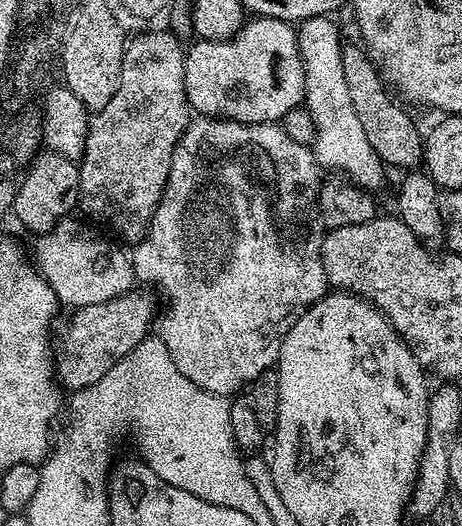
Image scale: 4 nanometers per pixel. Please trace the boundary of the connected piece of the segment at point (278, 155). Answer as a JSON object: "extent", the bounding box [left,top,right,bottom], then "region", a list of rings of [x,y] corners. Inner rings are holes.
{"extent":[133,118,329,398],"region":[[[195,118],[188,123],[187,129],[184,130],[183,136],[177,142],[175,147],[175,153],[171,159],[171,169],[167,175],[167,181],[163,187],[163,193],[159,199],[159,205],[155,207],[154,214],[151,215],[149,221],[149,227],[146,229],[147,237],[136,246],[135,252],[133,251],[133,261],[135,268],[135,275],[140,281],[148,280],[151,284],[163,284],[163,288],[167,291],[167,313],[163,316],[163,332],[161,332],[161,338],[165,342],[165,346],[169,350],[169,354],[173,358],[173,362],[177,366],[177,370],[181,370],[181,374],[185,374],[185,378],[189,378],[198,388],[204,388],[207,392],[214,392],[216,396],[226,396],[228,398],[234,397],[235,391],[238,388],[246,389],[248,386],[255,383],[255,379],[260,376],[263,372],[270,372],[276,367],[279,355],[283,349],[283,343],[285,338],[289,334],[289,330],[297,322],[297,318],[301,318],[301,314],[306,312],[311,305],[315,304],[321,297],[328,295],[329,285],[327,282],[327,275],[325,274],[325,266],[323,265],[323,238],[324,233],[320,232],[310,232],[307,229],[307,215],[313,212],[316,207],[319,198],[319,189],[321,187],[321,179],[319,180],[319,175],[321,175],[321,169],[319,163],[315,160],[315,153],[310,147],[307,148],[303,144],[298,144],[295,141],[296,137],[292,133],[286,132],[278,123],[268,122],[266,124],[242,124],[236,120],[224,120],[222,118]],[[199,228],[203,232],[208,232],[211,237],[208,240],[203,240],[200,244],[195,244],[195,235],[198,234]]]}

